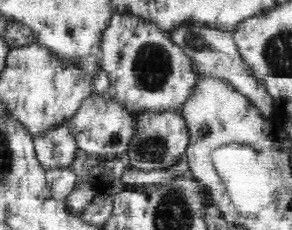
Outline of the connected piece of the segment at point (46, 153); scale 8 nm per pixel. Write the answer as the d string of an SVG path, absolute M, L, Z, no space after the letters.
M66 123L34 135L33 146L35 157L46 172L70 167L75 151L78 150Z

